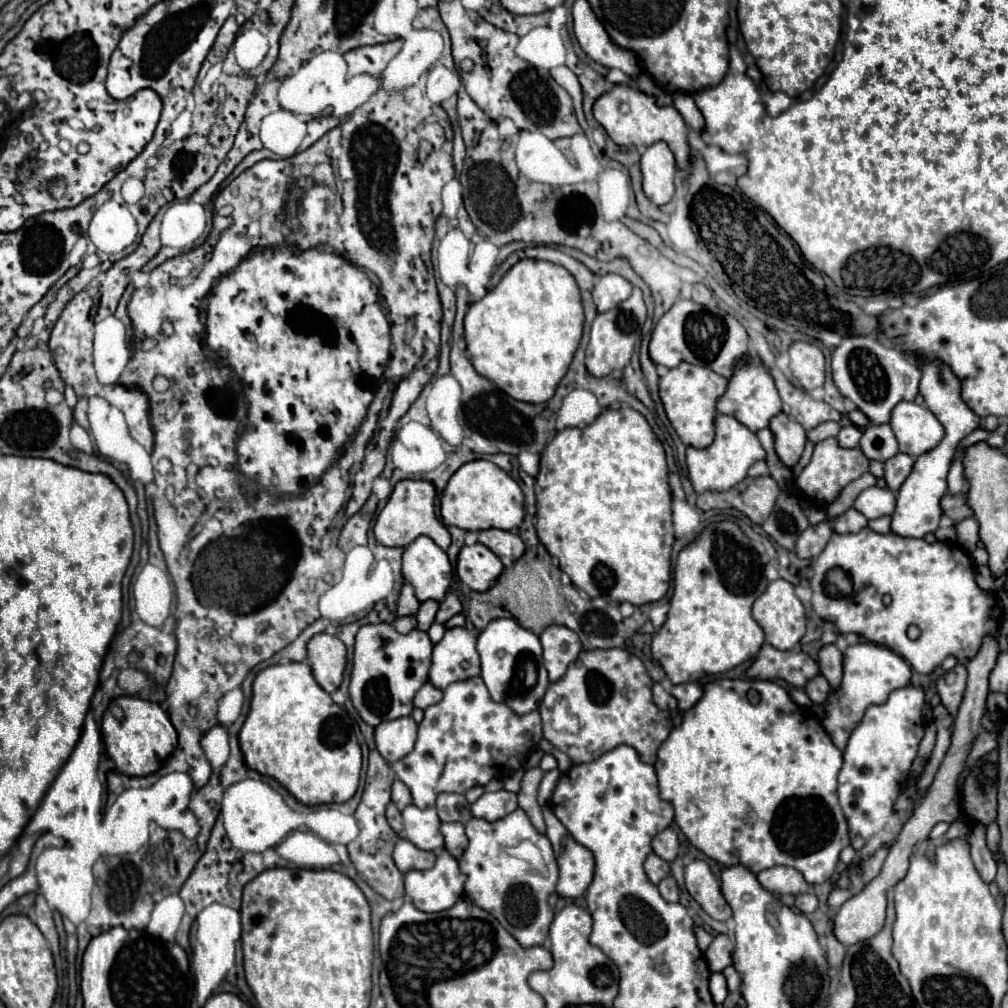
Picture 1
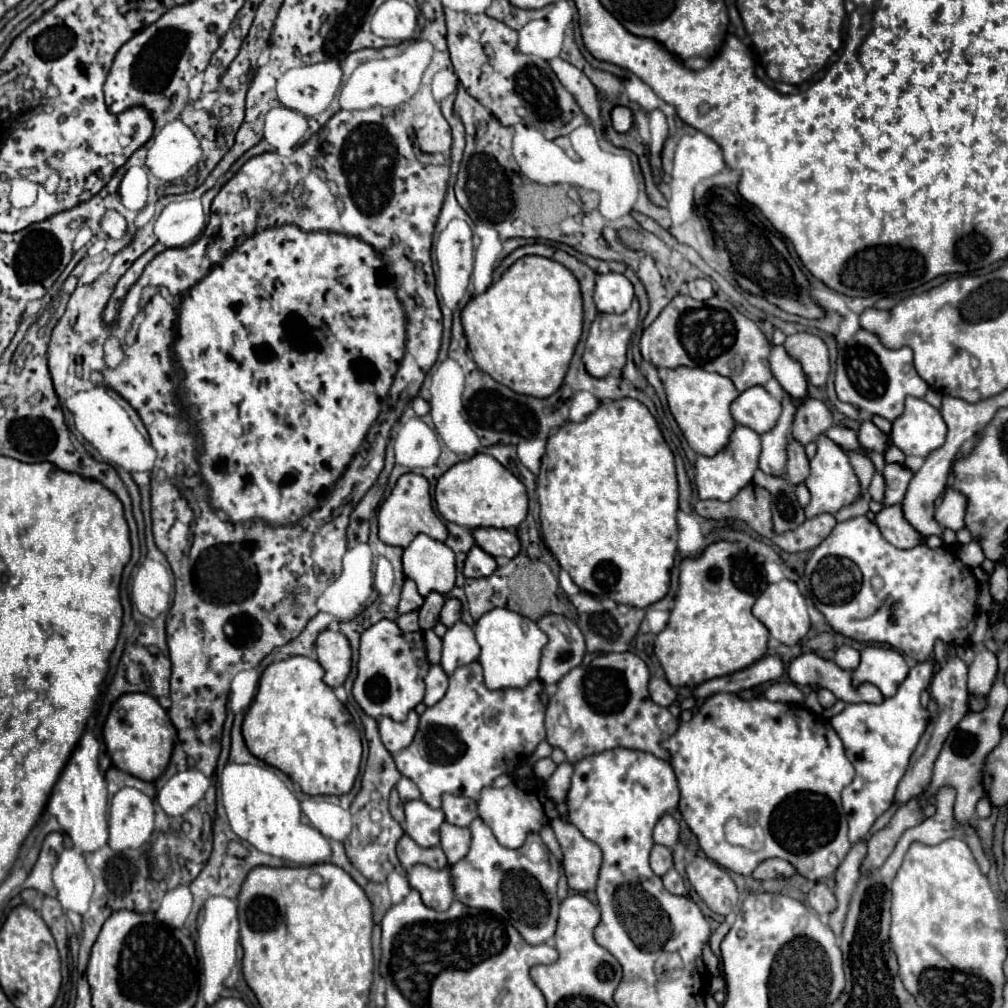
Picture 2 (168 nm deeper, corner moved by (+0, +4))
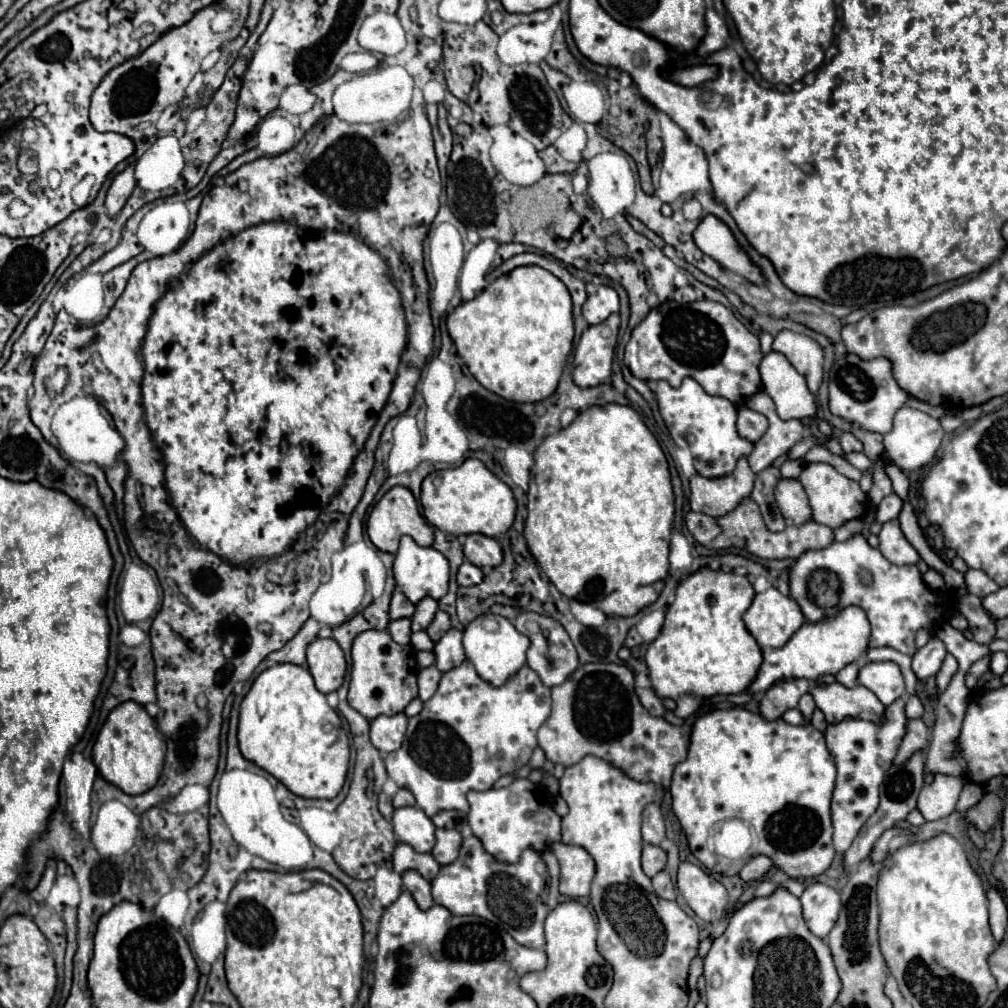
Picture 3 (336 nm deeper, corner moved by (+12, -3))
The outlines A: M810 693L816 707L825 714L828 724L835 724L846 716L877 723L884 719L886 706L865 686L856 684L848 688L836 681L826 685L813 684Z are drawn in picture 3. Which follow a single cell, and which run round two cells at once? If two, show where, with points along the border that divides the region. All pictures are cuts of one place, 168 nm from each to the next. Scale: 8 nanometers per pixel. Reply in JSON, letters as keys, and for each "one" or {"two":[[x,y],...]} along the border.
{"A":"one"}

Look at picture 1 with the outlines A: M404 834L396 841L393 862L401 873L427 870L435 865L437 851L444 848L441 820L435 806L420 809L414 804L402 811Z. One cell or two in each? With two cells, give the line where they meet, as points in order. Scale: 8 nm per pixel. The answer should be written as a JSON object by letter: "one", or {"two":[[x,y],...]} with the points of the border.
{"A":{"two":[[403,838],[410,840],[419,848],[436,852]]}}

